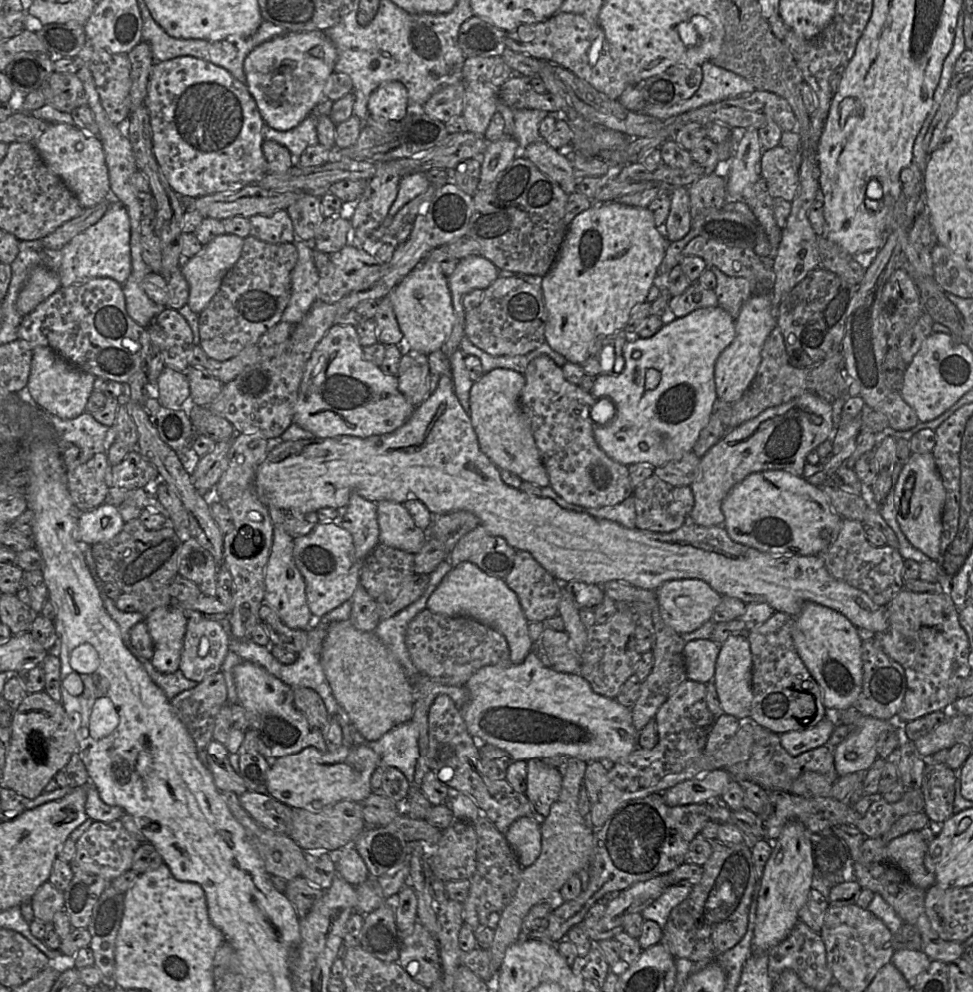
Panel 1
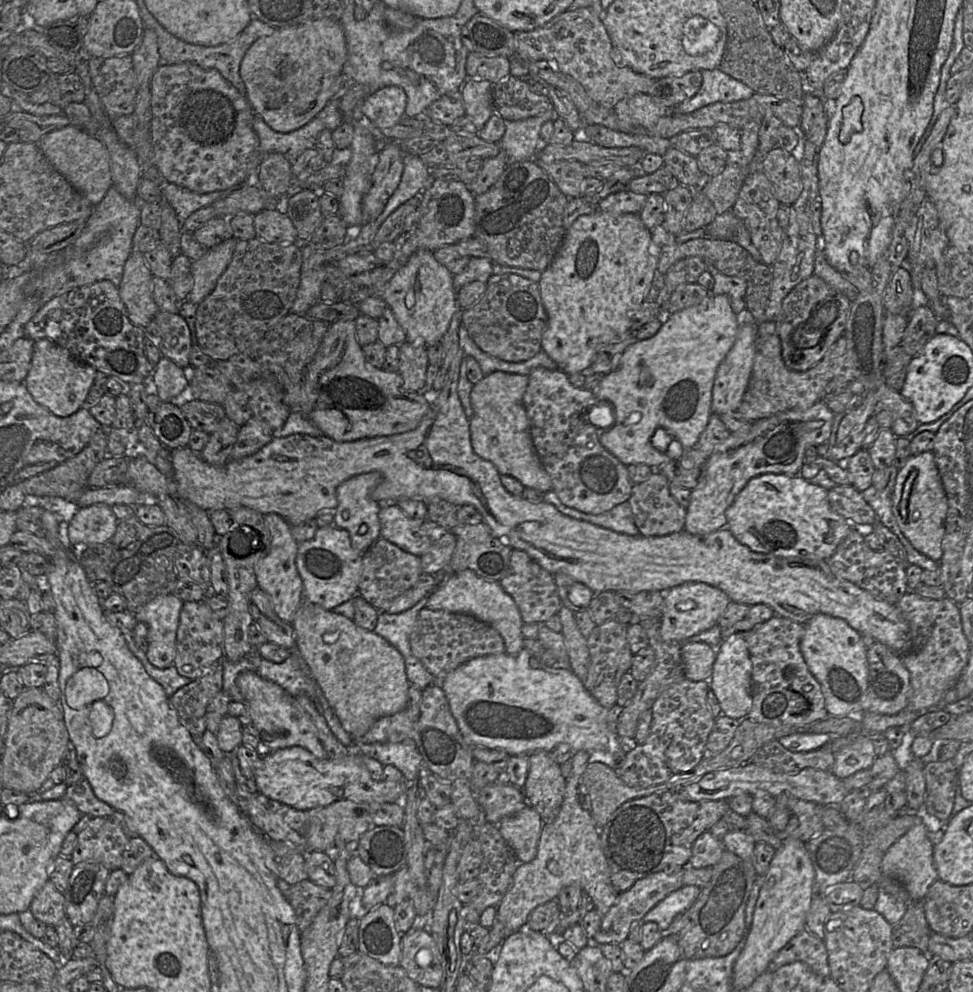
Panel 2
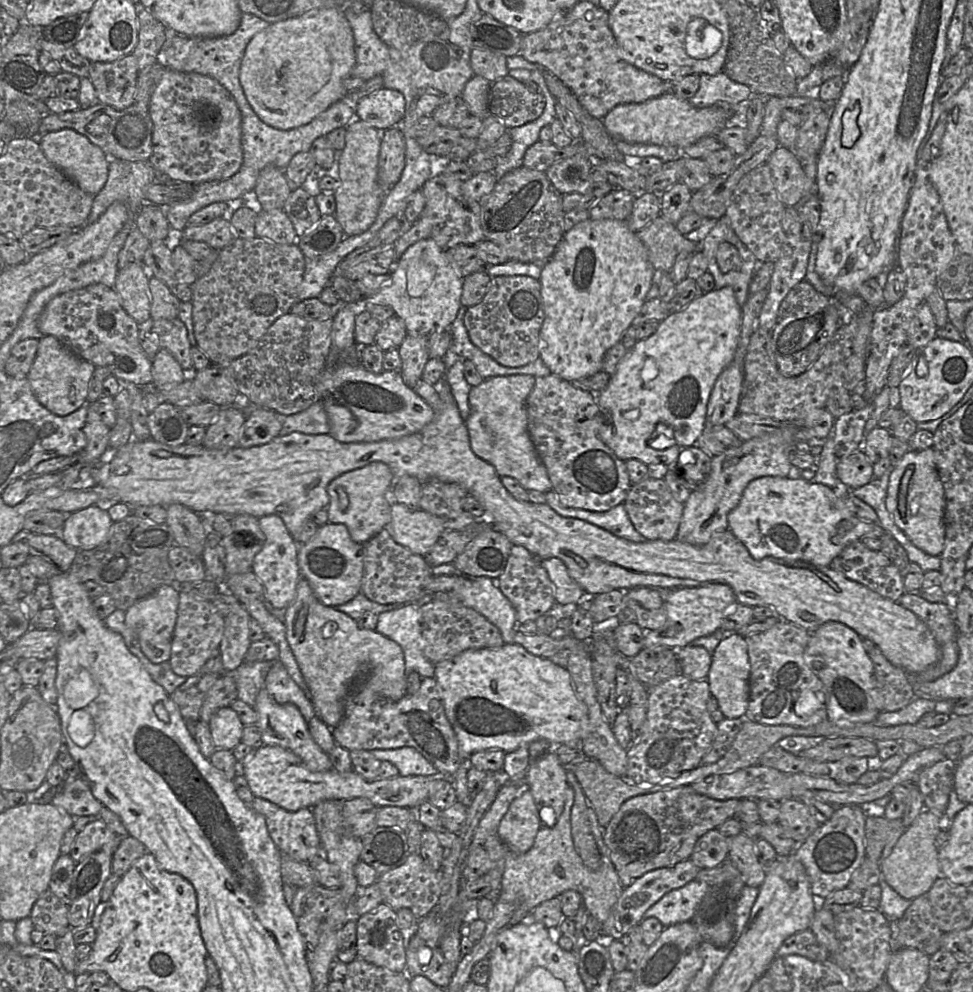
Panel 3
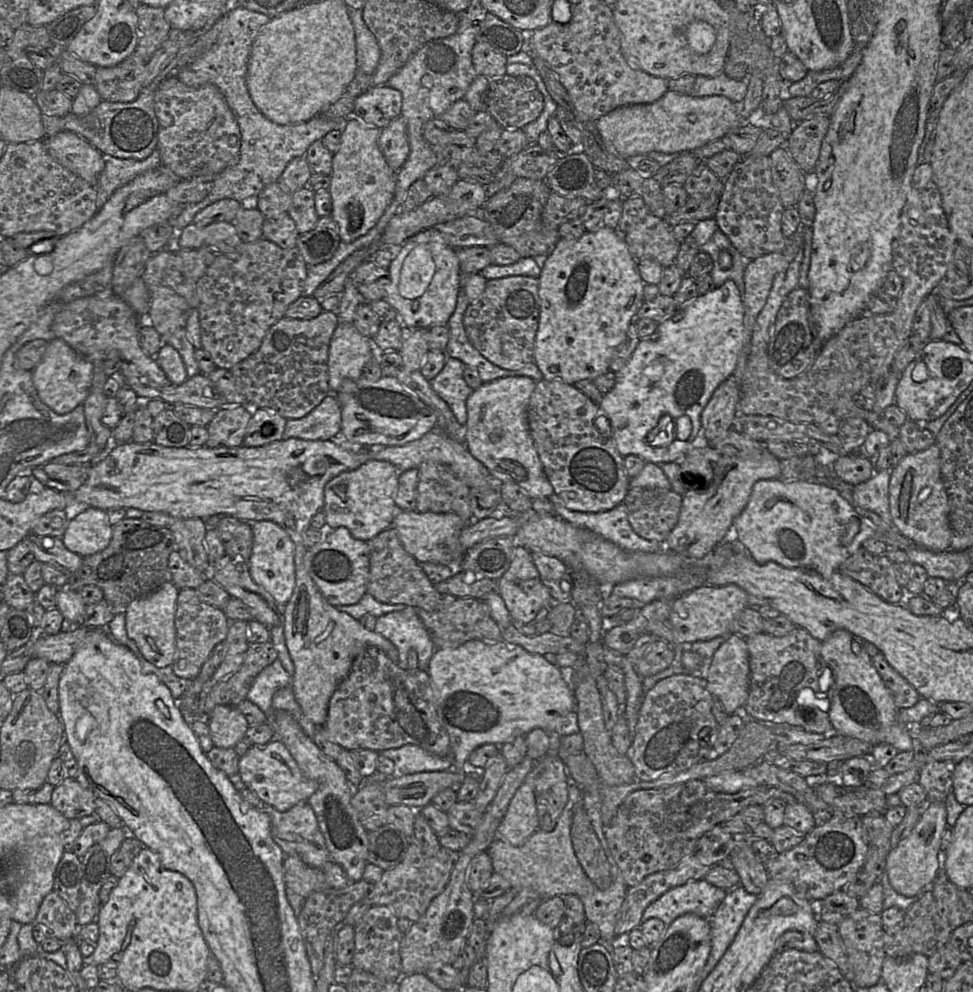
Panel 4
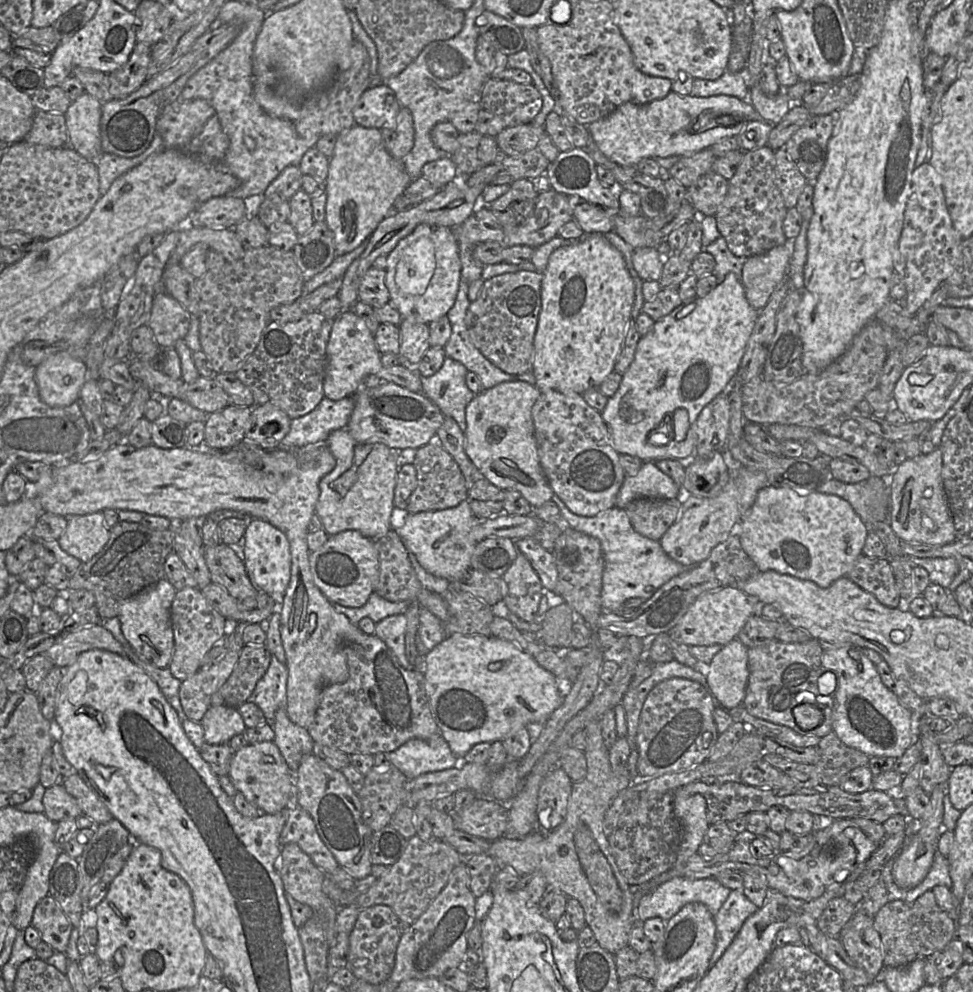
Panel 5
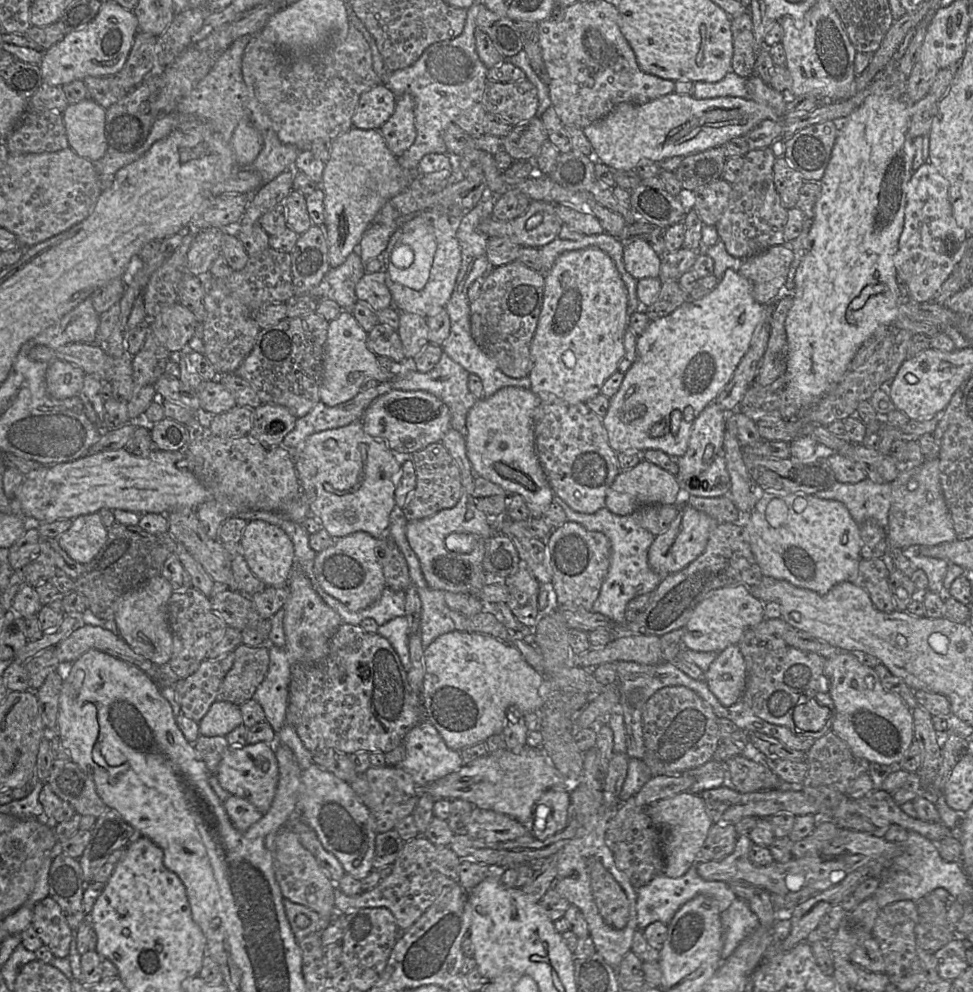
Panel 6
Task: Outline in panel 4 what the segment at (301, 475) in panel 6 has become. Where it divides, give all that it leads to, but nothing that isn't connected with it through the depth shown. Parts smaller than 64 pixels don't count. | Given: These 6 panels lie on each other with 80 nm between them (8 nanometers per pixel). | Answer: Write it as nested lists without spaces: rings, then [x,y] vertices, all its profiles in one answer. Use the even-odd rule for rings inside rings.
[[[369,460],[356,470],[342,472],[328,481],[324,488],[322,509],[326,529],[346,527],[354,538],[369,542],[392,527],[394,517],[399,511],[394,502],[399,472],[390,462]]]

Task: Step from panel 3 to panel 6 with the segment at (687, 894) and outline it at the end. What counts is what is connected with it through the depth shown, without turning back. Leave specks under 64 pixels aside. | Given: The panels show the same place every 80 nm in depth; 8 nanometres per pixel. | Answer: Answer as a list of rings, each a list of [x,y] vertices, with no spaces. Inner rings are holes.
[[[698,854],[698,857],[690,869],[683,876],[670,878],[661,874],[653,878],[645,886],[636,889],[637,926],[639,930],[644,930],[649,924],[656,921],[668,925],[678,909],[697,895],[706,895],[716,900],[721,913],[738,898],[729,888],[728,883],[723,881],[706,881],[702,879],[697,873],[697,865],[700,862],[702,862],[702,860]]]

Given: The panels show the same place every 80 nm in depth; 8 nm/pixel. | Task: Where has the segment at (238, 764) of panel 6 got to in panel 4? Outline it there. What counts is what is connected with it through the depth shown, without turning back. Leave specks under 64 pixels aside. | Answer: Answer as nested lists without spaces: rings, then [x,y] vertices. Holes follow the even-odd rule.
[[[272,739],[263,746],[252,745],[239,758],[240,775],[245,787],[254,792],[262,803],[285,812],[308,798],[318,789],[318,782],[305,778],[282,742]]]

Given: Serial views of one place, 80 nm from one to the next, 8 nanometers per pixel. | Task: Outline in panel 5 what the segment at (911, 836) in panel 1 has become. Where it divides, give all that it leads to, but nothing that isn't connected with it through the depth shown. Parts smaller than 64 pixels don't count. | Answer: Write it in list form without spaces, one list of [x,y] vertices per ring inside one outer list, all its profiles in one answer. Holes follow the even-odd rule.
[[[940,784],[936,786],[930,796],[930,804],[928,810],[926,810],[921,821],[921,828],[914,834],[908,845],[904,845],[899,856],[897,857],[893,870],[892,876],[895,884],[902,889],[912,889],[918,886],[927,876],[934,859],[934,854],[938,850],[938,840],[942,832],[944,831],[943,826],[943,815],[944,815],[944,804],[943,798],[946,794],[946,785]]]

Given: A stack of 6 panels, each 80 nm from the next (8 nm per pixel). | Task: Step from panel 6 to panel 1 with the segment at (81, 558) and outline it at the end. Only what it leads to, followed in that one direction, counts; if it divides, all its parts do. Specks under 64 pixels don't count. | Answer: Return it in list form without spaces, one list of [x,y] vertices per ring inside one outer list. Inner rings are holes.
[[[103,503],[94,509],[79,513],[75,540],[89,545],[107,542],[122,530],[124,524],[118,506]]]

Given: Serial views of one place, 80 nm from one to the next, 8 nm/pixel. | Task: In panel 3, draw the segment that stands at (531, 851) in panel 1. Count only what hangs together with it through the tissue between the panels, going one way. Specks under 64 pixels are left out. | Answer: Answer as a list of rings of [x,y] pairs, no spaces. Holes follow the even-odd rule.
[[[524,788],[501,819],[497,835],[514,853],[526,853],[541,827],[538,811],[529,789]]]

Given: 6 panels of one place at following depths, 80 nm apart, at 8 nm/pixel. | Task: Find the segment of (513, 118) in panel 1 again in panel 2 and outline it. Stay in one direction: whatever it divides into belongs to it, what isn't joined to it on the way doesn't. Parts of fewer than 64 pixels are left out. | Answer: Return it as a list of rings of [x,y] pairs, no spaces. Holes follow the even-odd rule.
[[[552,108],[541,115],[529,117],[527,119],[504,121],[505,133],[500,141],[500,148],[507,156],[507,164],[524,160],[534,160],[543,145],[548,144],[544,143],[540,138],[542,125],[549,120],[555,121],[558,117],[555,109]]]

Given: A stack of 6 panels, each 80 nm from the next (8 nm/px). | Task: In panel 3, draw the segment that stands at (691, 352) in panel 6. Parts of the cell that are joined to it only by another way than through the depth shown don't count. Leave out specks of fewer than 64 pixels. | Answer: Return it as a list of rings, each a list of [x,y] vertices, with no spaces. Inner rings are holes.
[[[726,286],[704,293],[684,309],[671,312],[659,322],[657,331],[646,339],[638,340],[617,365],[607,387],[597,395],[597,403],[611,413],[613,433],[608,446],[623,460],[637,459],[650,469],[664,469],[678,459],[682,448],[696,444],[706,425],[707,405],[721,372],[734,359],[741,333],[742,307],[738,304],[732,287]],[[658,423],[669,426],[665,436],[670,436],[671,446],[652,448]]]

